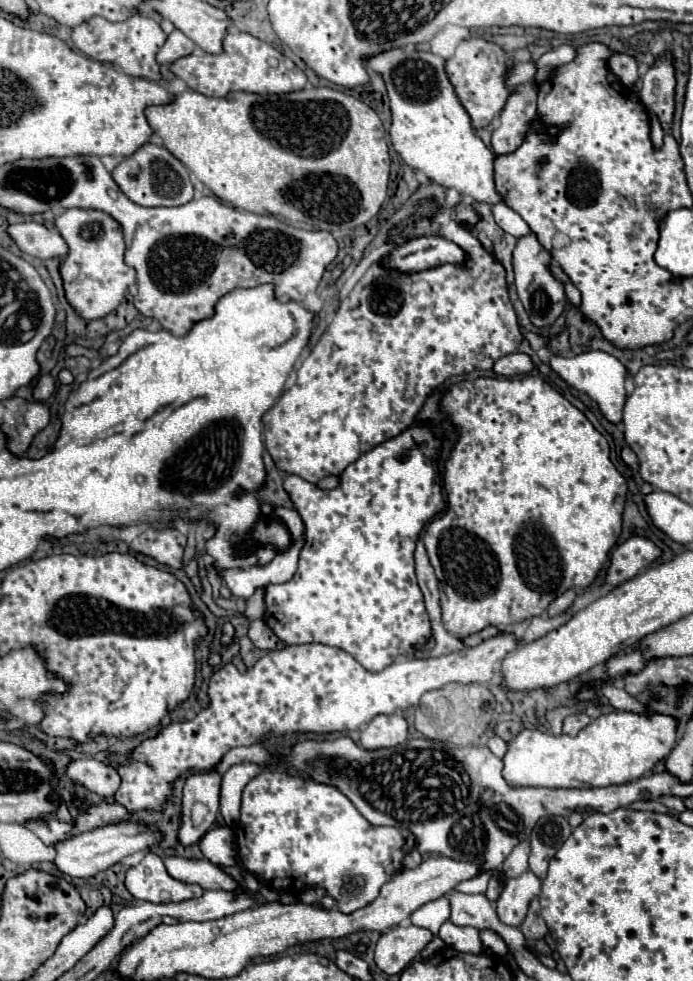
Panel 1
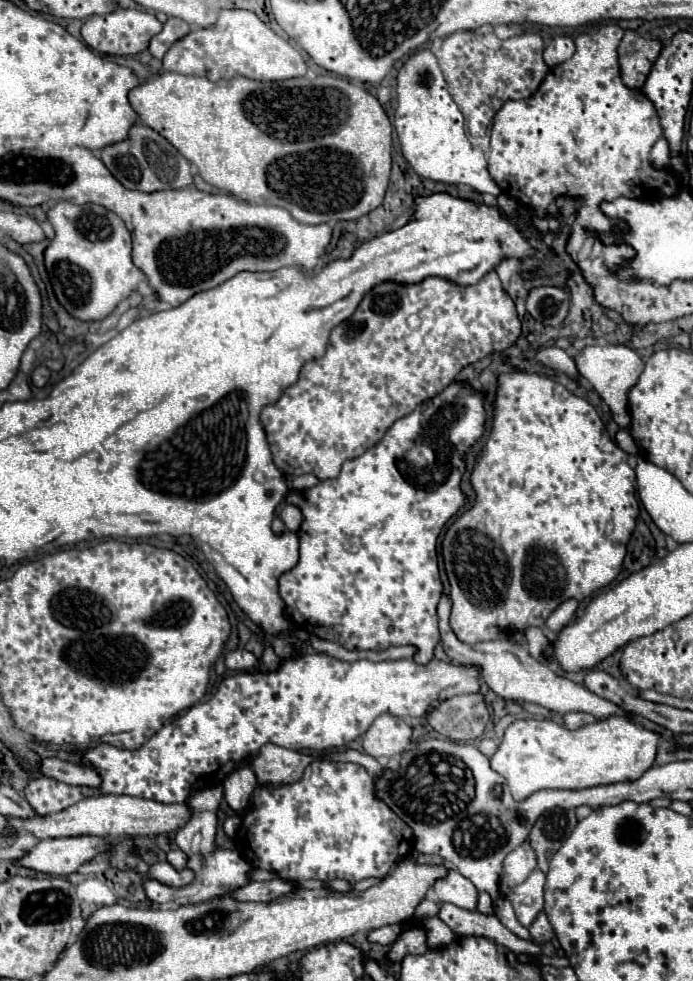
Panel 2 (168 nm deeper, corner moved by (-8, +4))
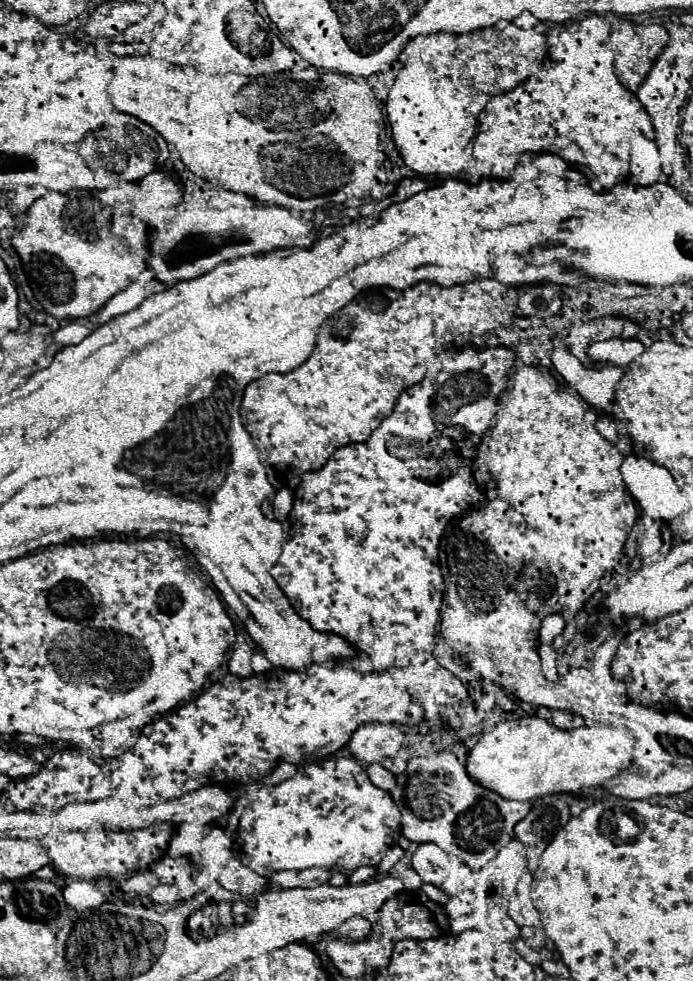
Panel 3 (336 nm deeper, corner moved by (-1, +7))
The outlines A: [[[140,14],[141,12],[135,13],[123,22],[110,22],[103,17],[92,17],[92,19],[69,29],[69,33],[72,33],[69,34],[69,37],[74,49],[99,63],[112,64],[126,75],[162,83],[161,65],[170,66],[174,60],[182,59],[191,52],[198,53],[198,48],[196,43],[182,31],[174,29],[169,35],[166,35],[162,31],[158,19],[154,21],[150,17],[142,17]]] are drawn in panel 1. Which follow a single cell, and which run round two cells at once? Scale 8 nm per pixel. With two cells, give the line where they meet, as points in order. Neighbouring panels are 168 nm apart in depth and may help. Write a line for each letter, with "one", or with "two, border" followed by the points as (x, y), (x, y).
A: two, border (167, 35), (155, 55), (155, 60), (160, 65)

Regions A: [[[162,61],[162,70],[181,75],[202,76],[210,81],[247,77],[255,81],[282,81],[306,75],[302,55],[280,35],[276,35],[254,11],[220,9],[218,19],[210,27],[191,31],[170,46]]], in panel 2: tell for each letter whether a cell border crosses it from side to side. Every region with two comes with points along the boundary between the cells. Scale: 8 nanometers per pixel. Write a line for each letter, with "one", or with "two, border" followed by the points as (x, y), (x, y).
A: one

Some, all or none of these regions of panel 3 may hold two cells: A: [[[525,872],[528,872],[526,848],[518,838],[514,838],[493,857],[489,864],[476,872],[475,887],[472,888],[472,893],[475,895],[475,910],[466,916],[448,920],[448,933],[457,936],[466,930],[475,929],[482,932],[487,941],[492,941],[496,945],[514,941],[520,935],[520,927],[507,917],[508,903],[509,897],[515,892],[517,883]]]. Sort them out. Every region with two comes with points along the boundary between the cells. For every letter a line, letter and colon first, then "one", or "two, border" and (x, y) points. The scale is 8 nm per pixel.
A: one

